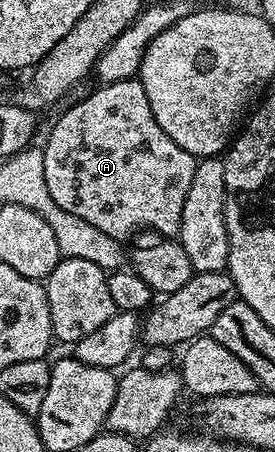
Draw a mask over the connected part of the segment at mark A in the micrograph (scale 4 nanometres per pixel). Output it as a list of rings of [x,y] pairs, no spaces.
[[[139,80],[98,84],[96,88],[54,123],[43,144],[43,179],[47,179],[51,199],[63,211],[87,219],[91,227],[99,227],[108,237],[129,239],[144,227],[157,232],[162,239],[176,238],[181,231],[183,203],[187,200],[198,158],[179,147],[156,122]]]

